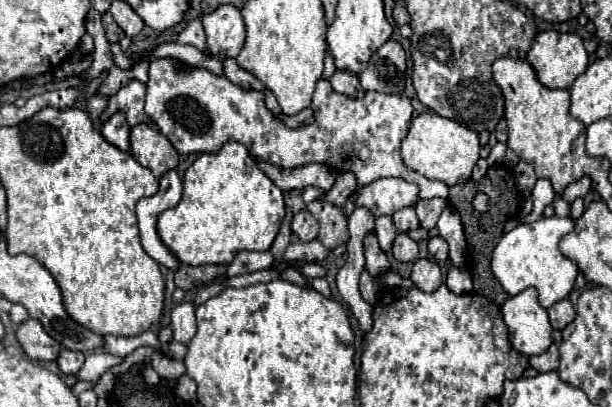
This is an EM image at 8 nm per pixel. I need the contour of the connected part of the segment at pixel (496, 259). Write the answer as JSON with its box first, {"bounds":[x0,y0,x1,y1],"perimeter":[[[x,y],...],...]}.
{"bounds":[491,218,577,308],"perimeter":[[[541,218],[531,224],[519,224],[511,232],[507,232],[499,244],[493,250],[491,258],[491,270],[493,276],[499,280],[499,284],[511,294],[519,294],[525,288],[533,286],[539,292],[539,304],[543,308],[553,306],[555,302],[567,298],[571,292],[575,278],[577,278],[577,264],[565,258],[559,250],[559,240],[573,230],[571,218]]]}

